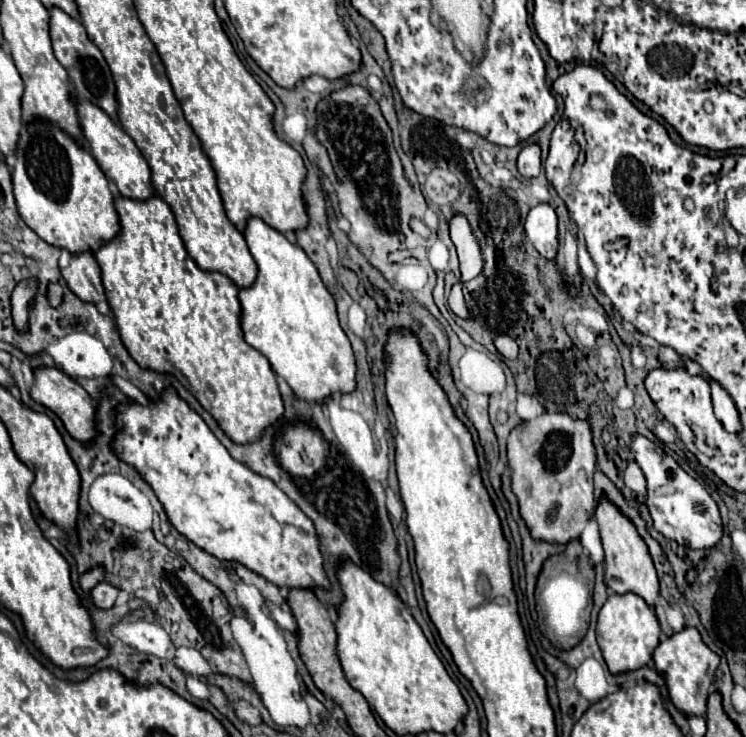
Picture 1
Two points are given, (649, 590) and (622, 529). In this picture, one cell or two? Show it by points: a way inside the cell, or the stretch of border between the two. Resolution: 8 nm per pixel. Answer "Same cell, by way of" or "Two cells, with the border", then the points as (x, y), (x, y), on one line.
Same cell, by way of (625, 547)

